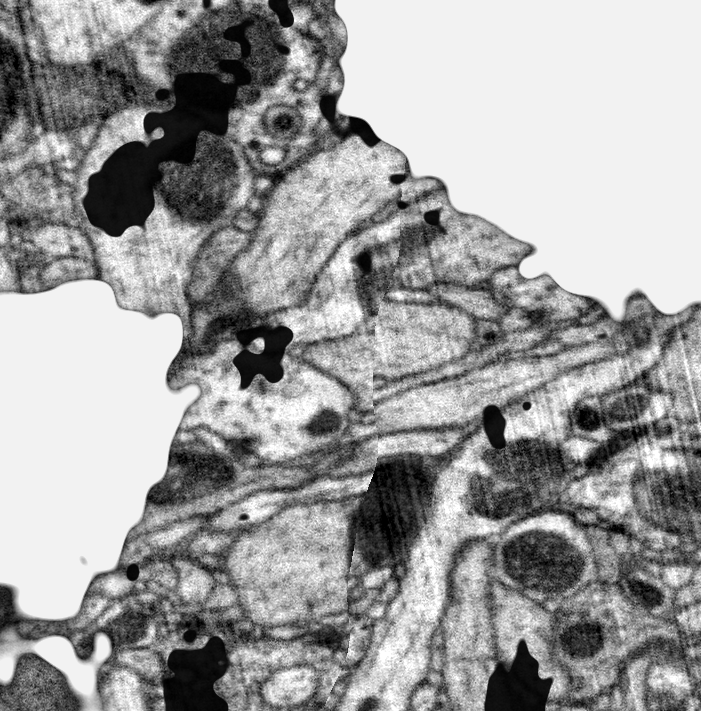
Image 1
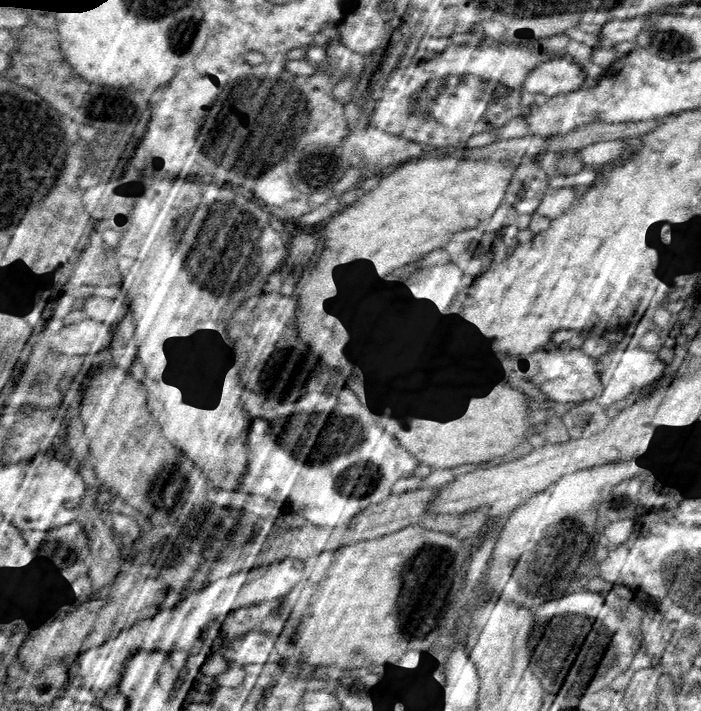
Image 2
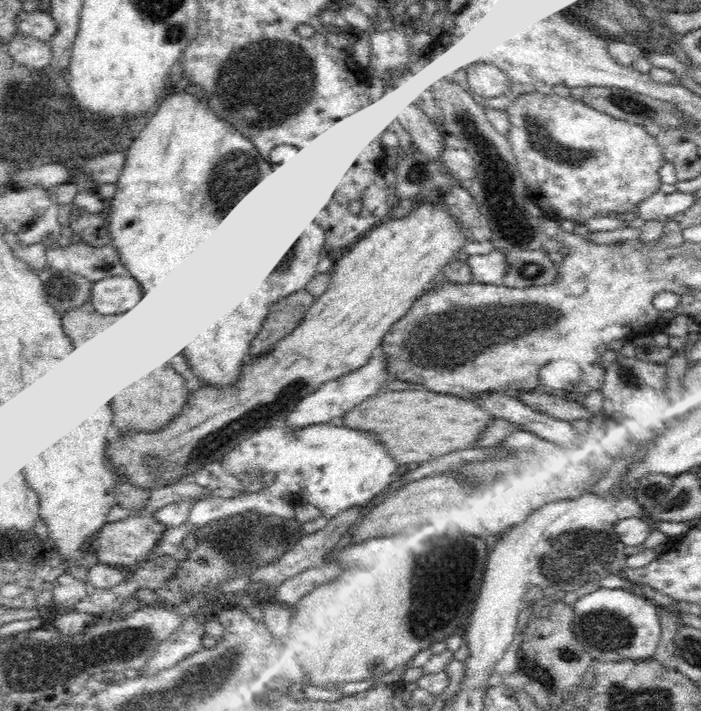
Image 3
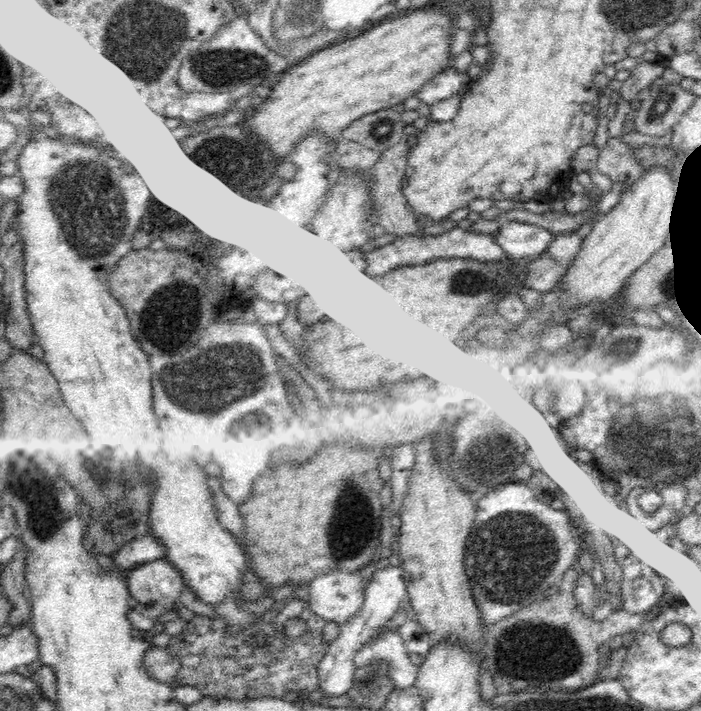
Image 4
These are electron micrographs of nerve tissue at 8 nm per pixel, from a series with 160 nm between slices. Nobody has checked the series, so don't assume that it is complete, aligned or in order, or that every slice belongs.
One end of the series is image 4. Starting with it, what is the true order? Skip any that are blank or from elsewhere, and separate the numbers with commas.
4, 2, 1, 3

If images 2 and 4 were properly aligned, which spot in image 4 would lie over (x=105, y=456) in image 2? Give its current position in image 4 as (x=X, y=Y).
(x=4, y=417)

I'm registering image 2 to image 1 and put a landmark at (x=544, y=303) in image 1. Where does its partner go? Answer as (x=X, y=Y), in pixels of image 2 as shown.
(x=572, y=388)

